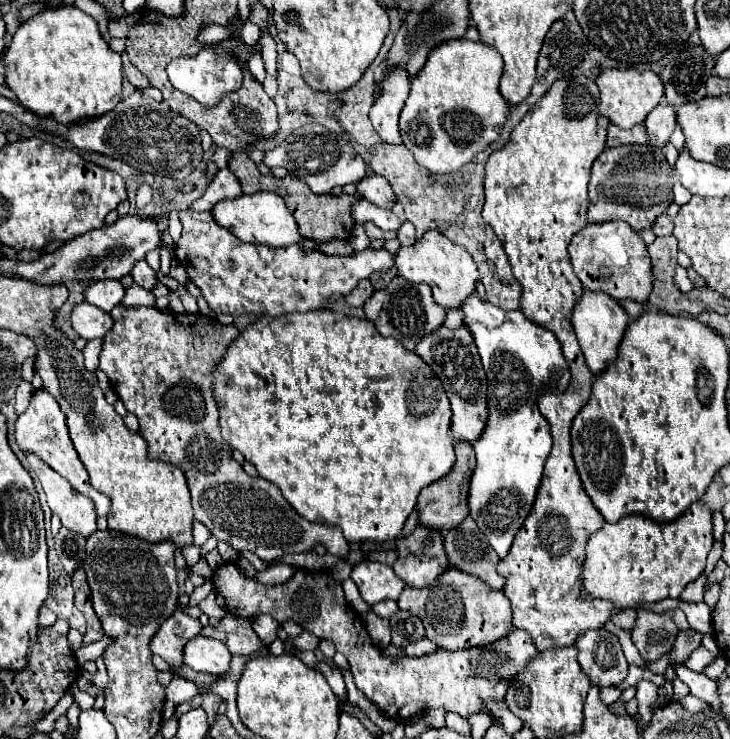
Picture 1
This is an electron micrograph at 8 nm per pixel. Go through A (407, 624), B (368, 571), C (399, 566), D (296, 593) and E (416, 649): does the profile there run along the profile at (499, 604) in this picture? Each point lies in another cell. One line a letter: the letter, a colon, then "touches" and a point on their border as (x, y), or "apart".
A: touches (418, 618)
B: touches (400, 594)
C: touches (428, 584)
D: touches (477, 646)
E: touches (433, 642)

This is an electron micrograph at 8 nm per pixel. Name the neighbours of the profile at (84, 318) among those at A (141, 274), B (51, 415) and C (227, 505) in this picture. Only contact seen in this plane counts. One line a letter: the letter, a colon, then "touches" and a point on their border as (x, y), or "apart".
A: apart
B: apart
C: touches (111, 326)

